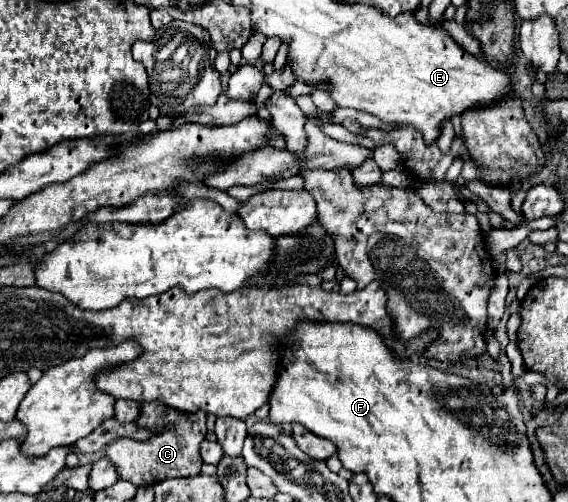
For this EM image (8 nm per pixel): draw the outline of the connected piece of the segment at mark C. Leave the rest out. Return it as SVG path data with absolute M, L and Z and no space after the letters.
M145 402L141 406L141 418L137 426L151 430L155 426L167 426L167 430L163 434L151 436L147 442L119 438L107 446L105 456L115 466L121 480L127 480L135 486L153 486L165 478L191 478L199 474L199 468L203 464L199 456L199 444L205 440L207 434L203 412L183 416L181 412L171 410L169 406L163 406L159 402Z

